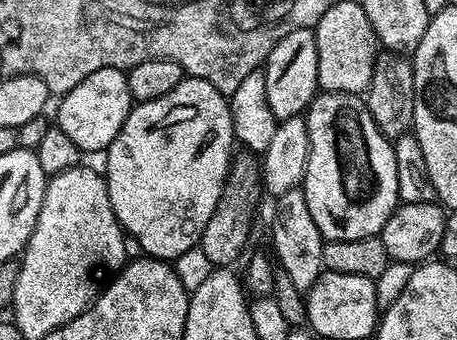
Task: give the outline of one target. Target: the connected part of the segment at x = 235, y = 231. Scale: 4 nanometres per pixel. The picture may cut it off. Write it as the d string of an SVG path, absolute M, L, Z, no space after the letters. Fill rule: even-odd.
M254 154L241 155L233 157L218 209L208 218L208 226L204 226L200 247L213 266L234 266L230 264L243 259L242 251L250 240L250 208L257 204L260 193L260 160Z

